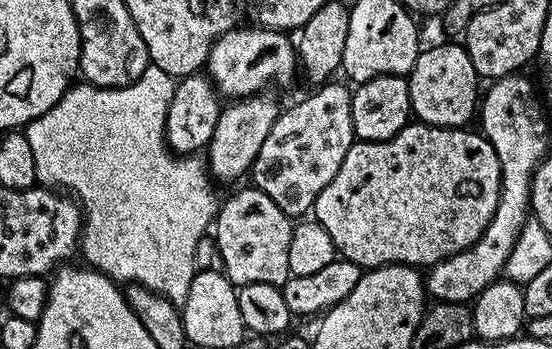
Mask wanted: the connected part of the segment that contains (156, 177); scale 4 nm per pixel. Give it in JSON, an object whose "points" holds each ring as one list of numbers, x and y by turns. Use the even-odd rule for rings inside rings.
{"points":[[153,65,147,66,145,73,141,73,141,77,137,77,137,81,124,87,95,87,86,81,79,81,68,87,66,93,61,97,61,101,57,101,57,105,53,105,53,109,49,109,49,113,41,113,41,117,28,123,25,134,29,146,33,148,33,162,37,165,36,184,46,185,52,189,62,188,64,192,74,196,81,208,83,217,81,255,83,251,84,257,87,258,84,259,86,266,101,272,102,275,107,275,120,285,144,287,150,291,156,291,158,295,163,295,170,303,182,305,185,297,189,297,189,285,193,285,193,277,197,270,195,254,199,251,199,242,202,241,206,231,208,234,209,228,215,222,217,199,215,203,215,191,211,188,213,180,208,172,206,162,195,155,176,155,167,146,163,130,165,129,169,101,173,101,175,84,176,80,172,75,165,73,165,69,157,69]]}

